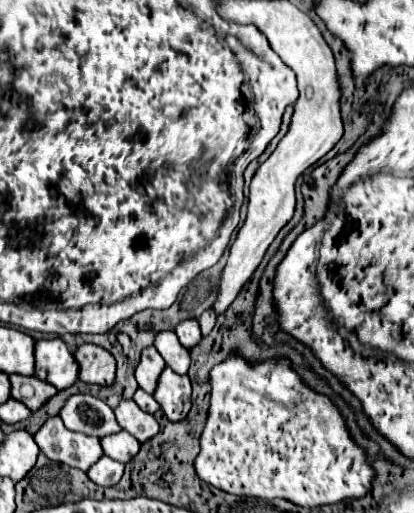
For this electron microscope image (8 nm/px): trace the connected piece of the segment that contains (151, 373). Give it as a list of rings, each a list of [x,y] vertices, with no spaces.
[[[146,346],[140,354],[140,362],[136,366],[136,380],[142,390],[148,394],[154,392],[156,388],[156,378],[160,376],[160,370],[166,366],[166,362],[160,358],[154,346]]]

